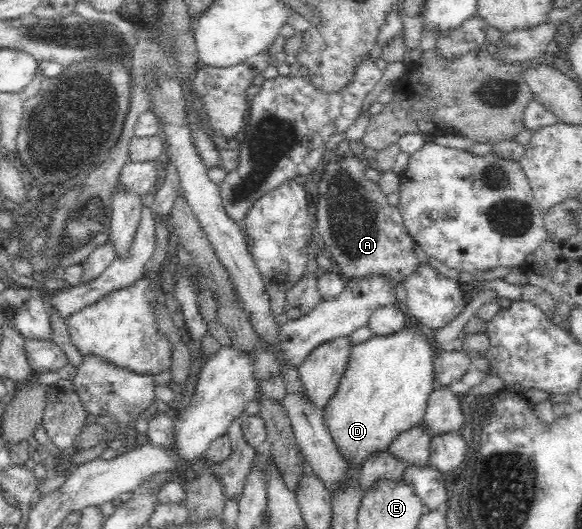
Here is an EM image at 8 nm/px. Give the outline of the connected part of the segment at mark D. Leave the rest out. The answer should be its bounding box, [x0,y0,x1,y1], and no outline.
[323,323,438,465]

